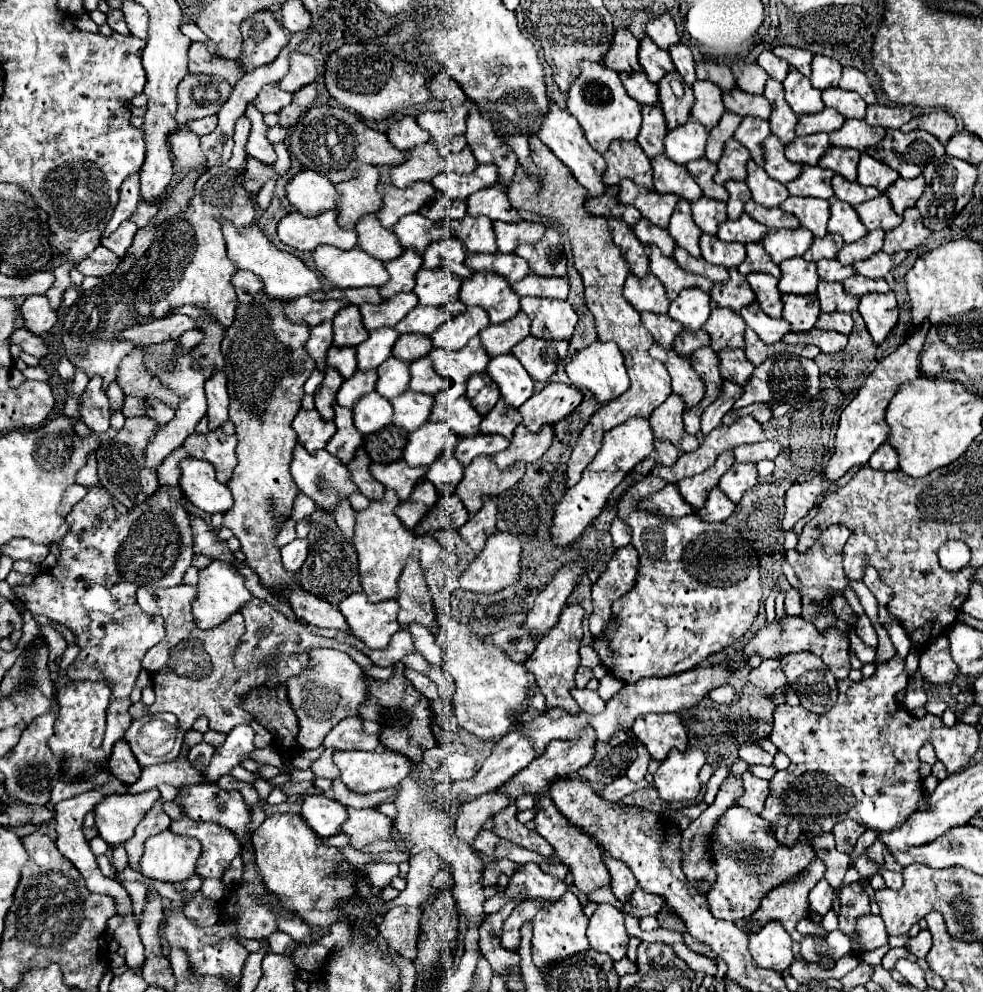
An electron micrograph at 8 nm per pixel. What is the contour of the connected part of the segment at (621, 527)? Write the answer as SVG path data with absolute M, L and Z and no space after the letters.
M621 518L613 520L613 524L611 524L611 536L613 536L613 546L615 548L621 548L621 546L625 546L625 544L631 542L629 526Z

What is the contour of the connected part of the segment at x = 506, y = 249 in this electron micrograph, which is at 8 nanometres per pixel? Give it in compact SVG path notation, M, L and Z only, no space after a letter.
M521 220L521 222L493 222L495 234L497 234L497 246L499 252L509 254L517 248L517 244L535 244L537 240L541 240L541 236L545 234L545 226L539 222L531 222L531 220Z

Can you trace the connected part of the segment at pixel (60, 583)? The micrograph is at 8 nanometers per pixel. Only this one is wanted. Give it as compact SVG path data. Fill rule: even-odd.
M97 486L89 488L87 496L85 496L81 502L77 502L75 508L73 508L73 512L65 518L65 520L69 522L69 534L61 540L61 554L59 554L57 566L51 568L51 570L47 570L47 572L43 572L43 574L37 574L31 584L27 584L27 586L23 584L23 586L17 588L17 596L25 602L25 606L31 610L31 614L45 614L45 616L49 616L51 620L57 620L59 624L67 626L67 628L75 634L75 640L77 640L77 646L79 646L79 656L77 656L77 658L73 660L73 664L67 668L67 676L69 676L71 680L105 680L105 682L109 684L109 688L111 688L113 694L111 694L111 704L109 704L109 708L107 708L107 730L105 730L105 740L103 740L103 750L105 750L105 752L111 752L111 750L113 750L113 744L115 744L117 740L121 740L123 734L125 734L125 730L131 726L131 722L129 722L129 712L127 712L129 706L131 706L129 694L131 694L131 690L135 688L135 680L137 680L137 676L139 676L139 672L141 672L141 658L145 656L145 652L147 652L151 646L155 646L157 642L161 642L163 636L165 636L165 620L163 620L161 616L143 614L143 610L139 608L137 596L135 596L135 594L137 594L137 588L139 588L141 584L157 588L169 588L181 585L183 574L187 572L187 568L191 566L191 560L193 560L193 532L191 532L191 524L189 524L189 512L185 510L183 504L185 504L185 498L183 498L183 492L181 492L179 488L165 488L165 486L161 486L151 500L147 500L147 502L141 504L141 506L137 506L135 510L129 510L127 514L119 514L119 512L113 508L111 496L109 496L109 492L107 492L105 488L97 488Z

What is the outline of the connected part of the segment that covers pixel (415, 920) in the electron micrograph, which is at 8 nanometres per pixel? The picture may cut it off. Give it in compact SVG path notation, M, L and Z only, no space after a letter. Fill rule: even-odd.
M397 906L391 908L383 922L379 924L381 936L387 944L397 950L403 958L415 960L417 958L417 938L419 938L419 920L421 910L411 906Z

